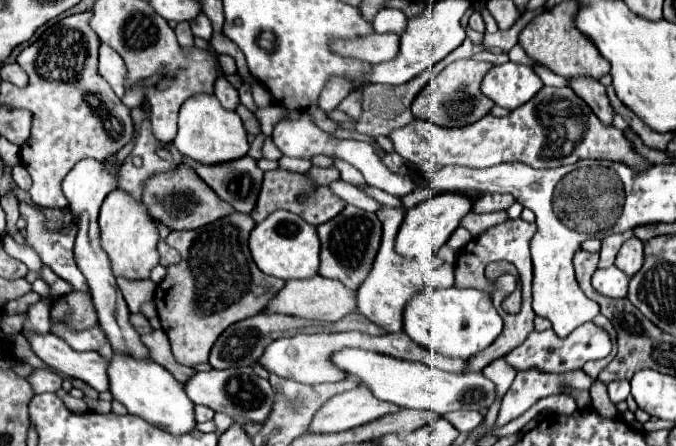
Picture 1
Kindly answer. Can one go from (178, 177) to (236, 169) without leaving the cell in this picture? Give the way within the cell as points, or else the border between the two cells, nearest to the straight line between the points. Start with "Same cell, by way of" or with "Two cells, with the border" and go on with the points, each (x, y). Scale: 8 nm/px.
Two cells, with the border (182, 163), (191, 166), (199, 175), (199, 178), (202, 178), (204, 183), (207, 183), (221, 200), (231, 204), (236, 211)

